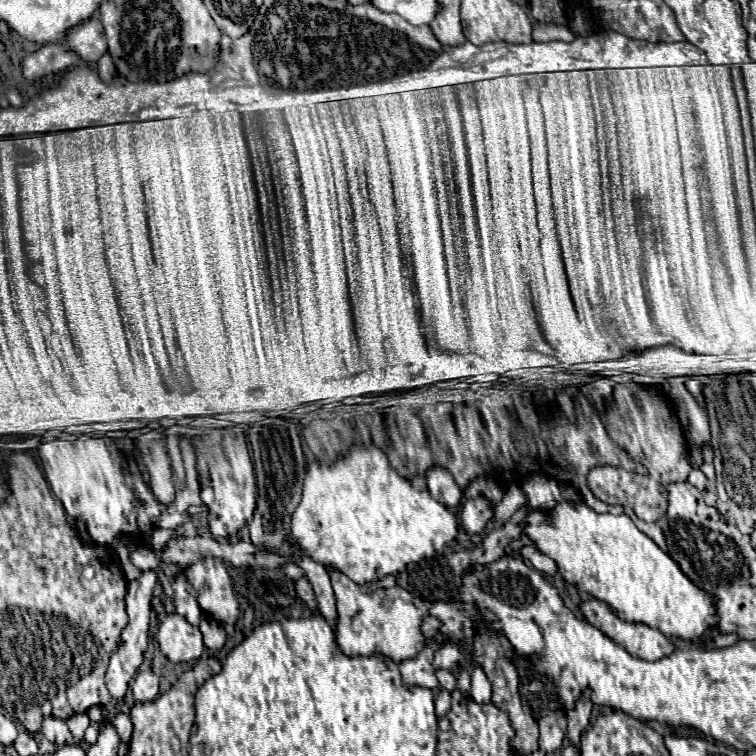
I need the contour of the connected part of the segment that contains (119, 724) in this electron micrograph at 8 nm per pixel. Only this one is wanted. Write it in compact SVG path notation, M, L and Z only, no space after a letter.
M118 713L112 723L114 723L116 733L120 735L120 739L122 739L124 743L128 743L128 739L132 737L132 721L130 721L130 717L128 717L126 713Z

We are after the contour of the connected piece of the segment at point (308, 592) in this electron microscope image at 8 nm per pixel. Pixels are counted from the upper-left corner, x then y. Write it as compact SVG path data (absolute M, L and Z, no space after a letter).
M302 577L298 583L296 583L296 597L310 609L316 609L316 599L314 599L314 591L312 591L312 585Z

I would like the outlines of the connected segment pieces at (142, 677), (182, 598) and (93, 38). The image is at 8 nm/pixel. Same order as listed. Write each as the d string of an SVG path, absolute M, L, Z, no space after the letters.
M140 671L132 683L134 699L136 701L152 701L158 695L158 685L160 685L160 679L152 671Z
M180 569L174 577L172 577L172 589L174 589L174 595L176 595L176 613L186 617L186 621L190 621L192 625L198 625L200 623L200 605L196 603L194 595L192 595L192 589L188 587L188 581L184 579L184 569Z
M96 17L72 27L66 39L68 47L88 63L96 63L108 51L102 23Z

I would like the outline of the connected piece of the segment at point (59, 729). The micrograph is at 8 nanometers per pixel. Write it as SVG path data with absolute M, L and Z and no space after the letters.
M54 717L44 719L40 733L42 733L48 741L56 739L56 743L60 743L60 745L70 743L70 731L68 731L68 726L64 720L54 719Z

